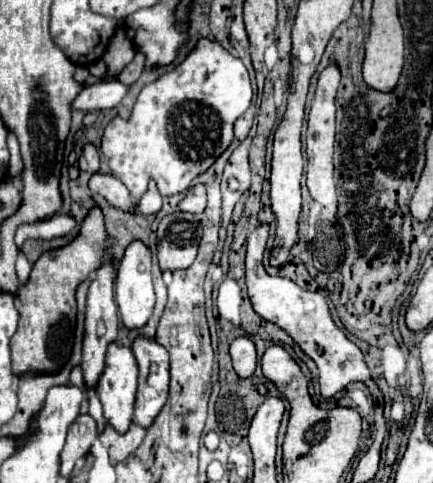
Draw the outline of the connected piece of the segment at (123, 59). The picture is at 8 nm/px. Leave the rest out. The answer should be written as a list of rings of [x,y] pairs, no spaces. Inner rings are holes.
[[[120,27],[104,53],[104,63],[108,65],[108,75],[114,77],[118,71],[122,71],[134,59],[134,53],[136,51],[134,51],[132,41],[126,35],[126,29]]]

